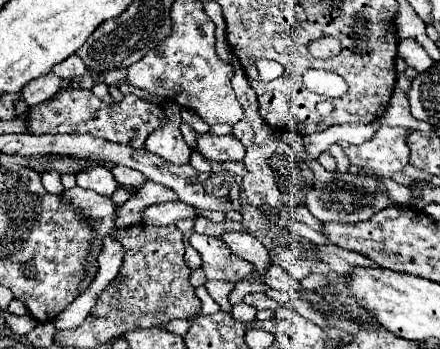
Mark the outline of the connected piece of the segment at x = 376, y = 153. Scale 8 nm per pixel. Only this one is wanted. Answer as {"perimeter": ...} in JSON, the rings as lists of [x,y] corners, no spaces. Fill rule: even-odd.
{"perimeter":[[[378,127],[374,137],[362,145],[352,145],[346,141],[340,141],[338,145],[344,149],[348,159],[354,165],[370,167],[372,171],[378,171],[386,177],[390,177],[394,171],[402,171],[404,165],[408,165],[410,149],[406,145],[408,129],[404,127]]]}

